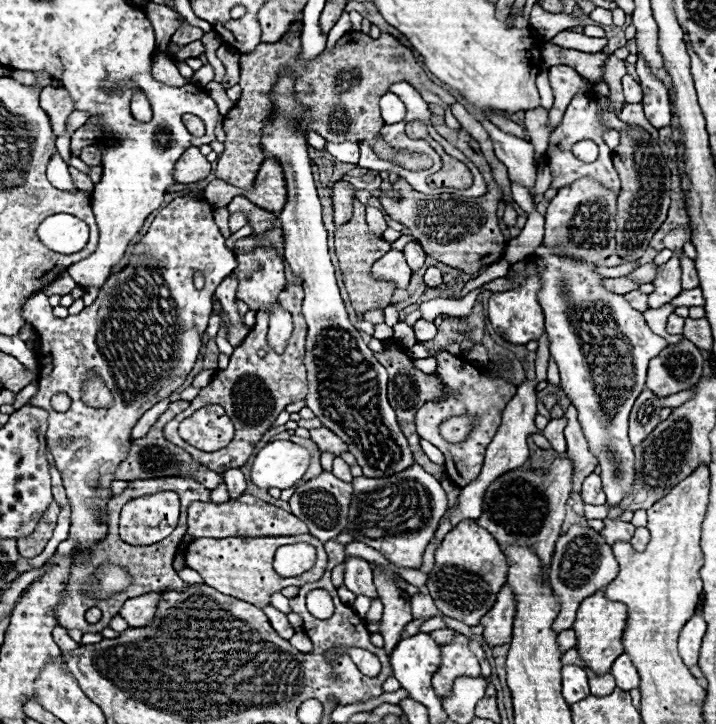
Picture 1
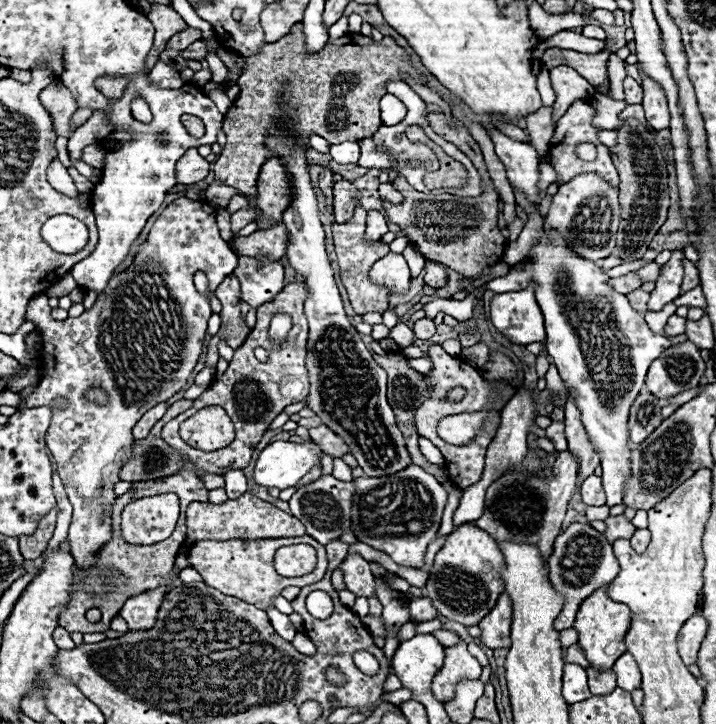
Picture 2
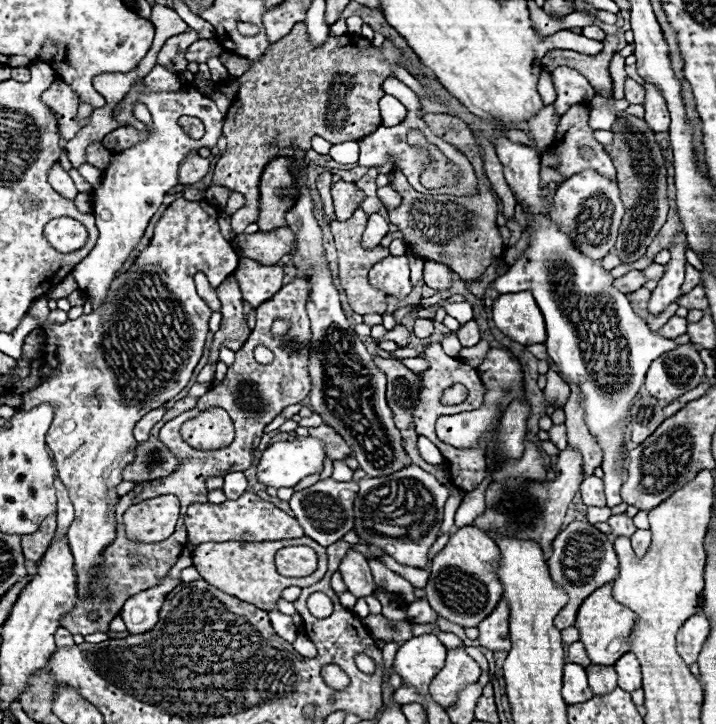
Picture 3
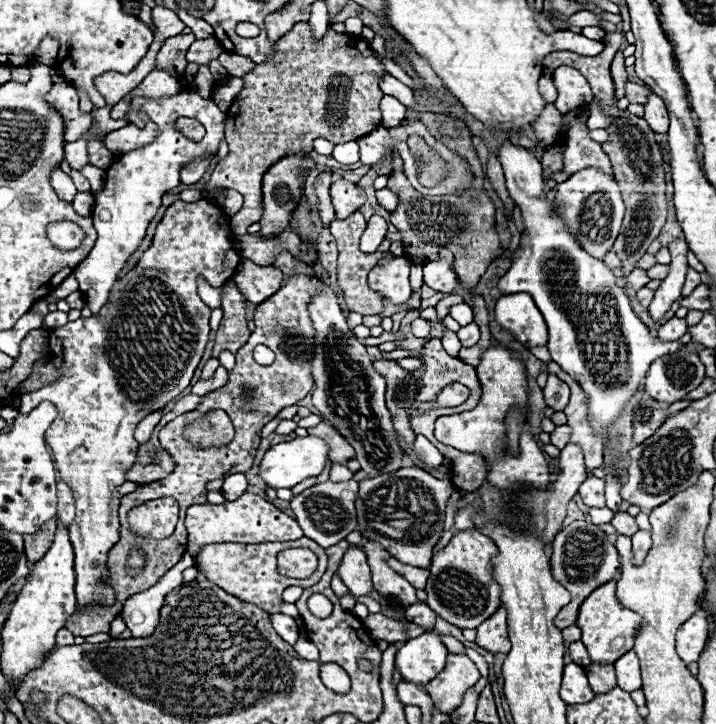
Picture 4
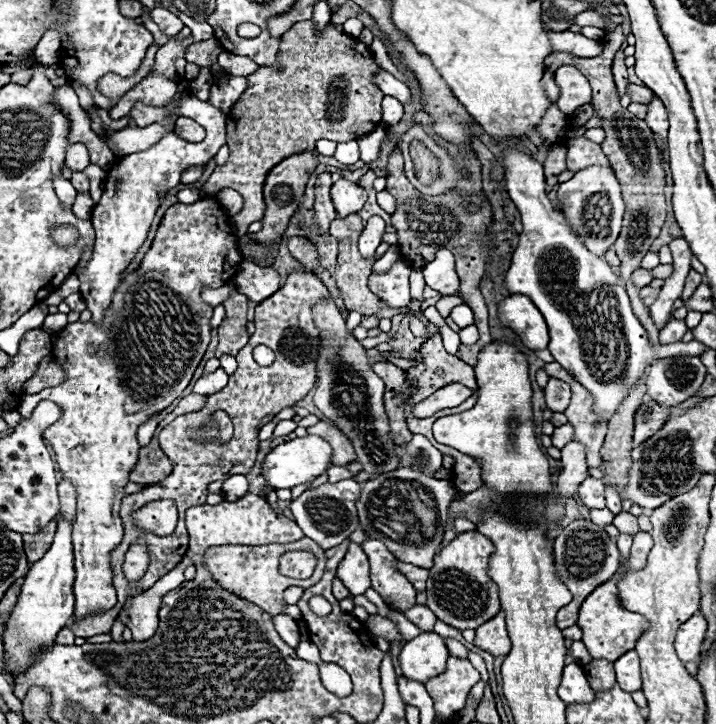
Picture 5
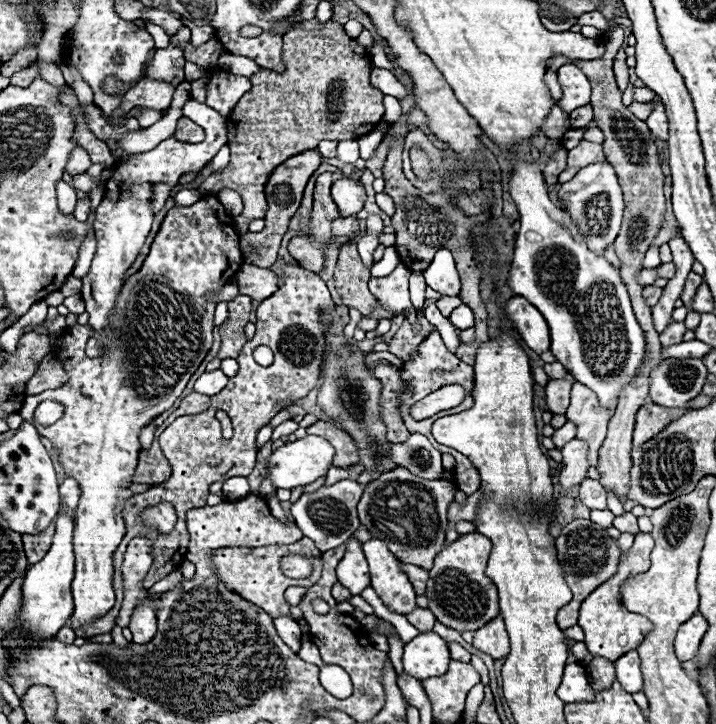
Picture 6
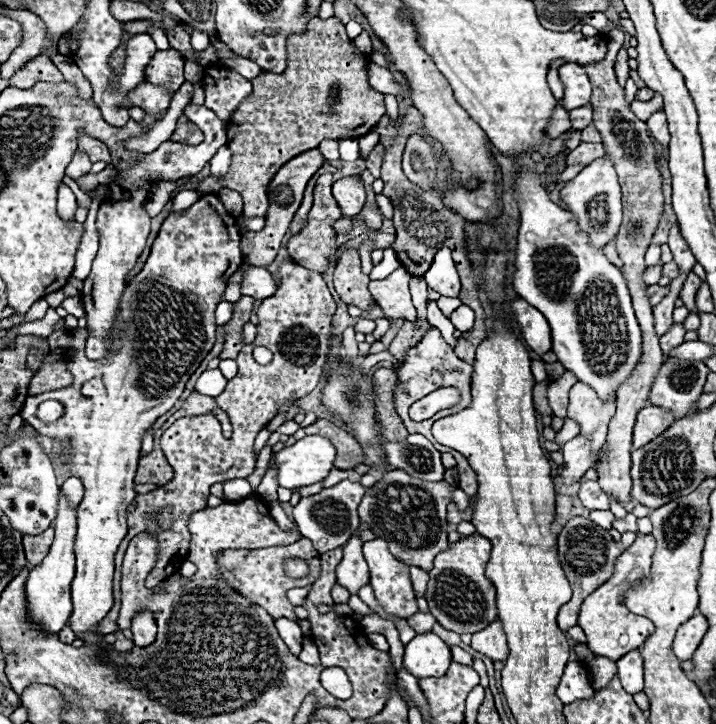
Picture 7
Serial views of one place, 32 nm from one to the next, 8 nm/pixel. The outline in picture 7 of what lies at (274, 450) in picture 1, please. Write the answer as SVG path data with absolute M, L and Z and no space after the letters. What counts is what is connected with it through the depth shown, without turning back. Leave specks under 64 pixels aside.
M304 436L290 448L276 452L278 484L284 488L302 488L322 482L334 468L336 448L324 436Z

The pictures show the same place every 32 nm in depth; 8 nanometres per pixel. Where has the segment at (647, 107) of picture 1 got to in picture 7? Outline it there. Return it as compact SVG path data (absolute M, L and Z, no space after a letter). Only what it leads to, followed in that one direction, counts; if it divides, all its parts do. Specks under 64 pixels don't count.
M660 110L660 112L654 112L650 118L648 118L648 130L650 130L650 134L664 146L664 148L668 148L668 142L670 142L670 132L668 132L668 124L666 124L666 116L664 116L664 112Z

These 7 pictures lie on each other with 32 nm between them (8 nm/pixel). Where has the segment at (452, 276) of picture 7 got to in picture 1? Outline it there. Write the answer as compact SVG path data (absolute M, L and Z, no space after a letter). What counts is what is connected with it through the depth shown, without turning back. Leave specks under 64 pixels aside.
M430 266L430 268L426 270L426 274L424 274L424 282L426 282L426 286L430 286L430 288L442 286L442 284L444 284L444 272L442 272L440 268L436 268L436 266Z

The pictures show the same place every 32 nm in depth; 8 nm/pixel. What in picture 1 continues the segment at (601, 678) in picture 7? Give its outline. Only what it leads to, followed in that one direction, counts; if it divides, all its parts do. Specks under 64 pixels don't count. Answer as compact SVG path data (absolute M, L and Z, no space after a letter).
M588 670L588 682L590 682L590 692L594 696L606 696L616 688L616 680L610 672L606 674L592 674L592 670Z

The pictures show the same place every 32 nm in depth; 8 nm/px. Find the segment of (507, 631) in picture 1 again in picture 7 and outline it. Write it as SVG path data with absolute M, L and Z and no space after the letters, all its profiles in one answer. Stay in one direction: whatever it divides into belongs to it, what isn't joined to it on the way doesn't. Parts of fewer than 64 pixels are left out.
M496 620L490 626L486 626L480 632L472 634L472 644L476 652L488 656L492 662L504 662L508 656L508 646L506 646L506 636L502 632L502 624Z

